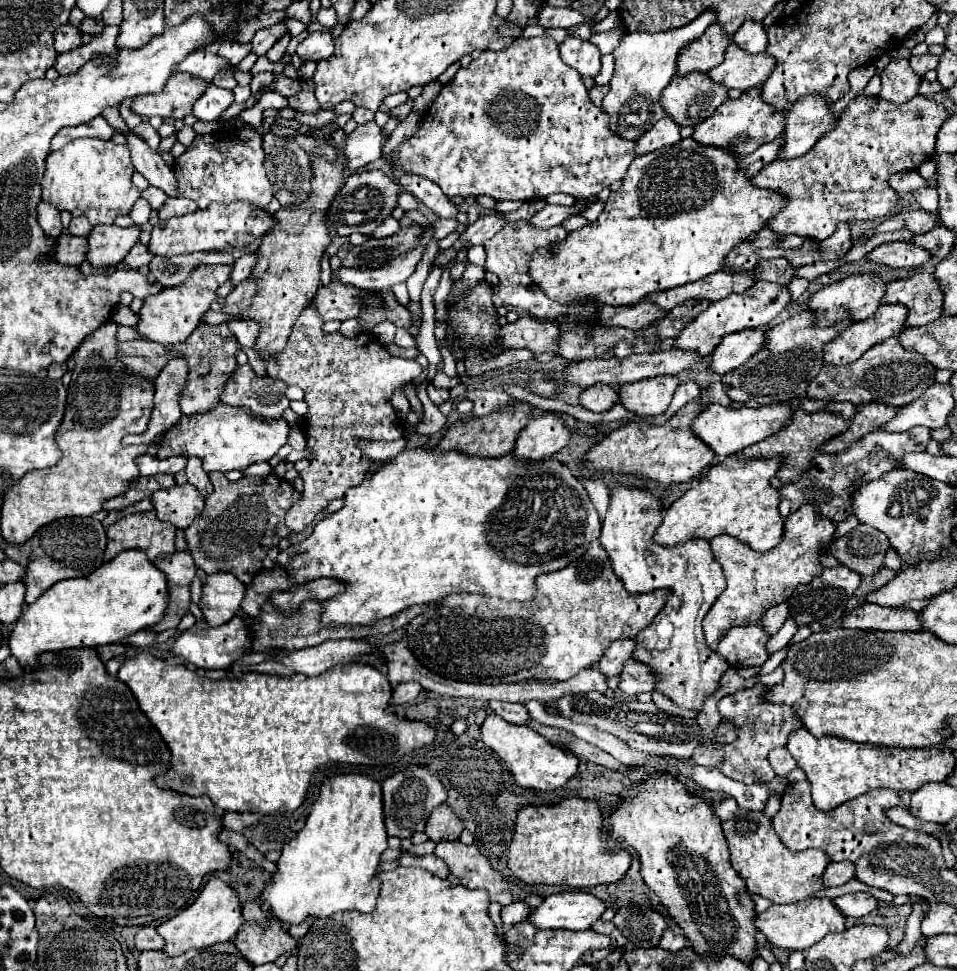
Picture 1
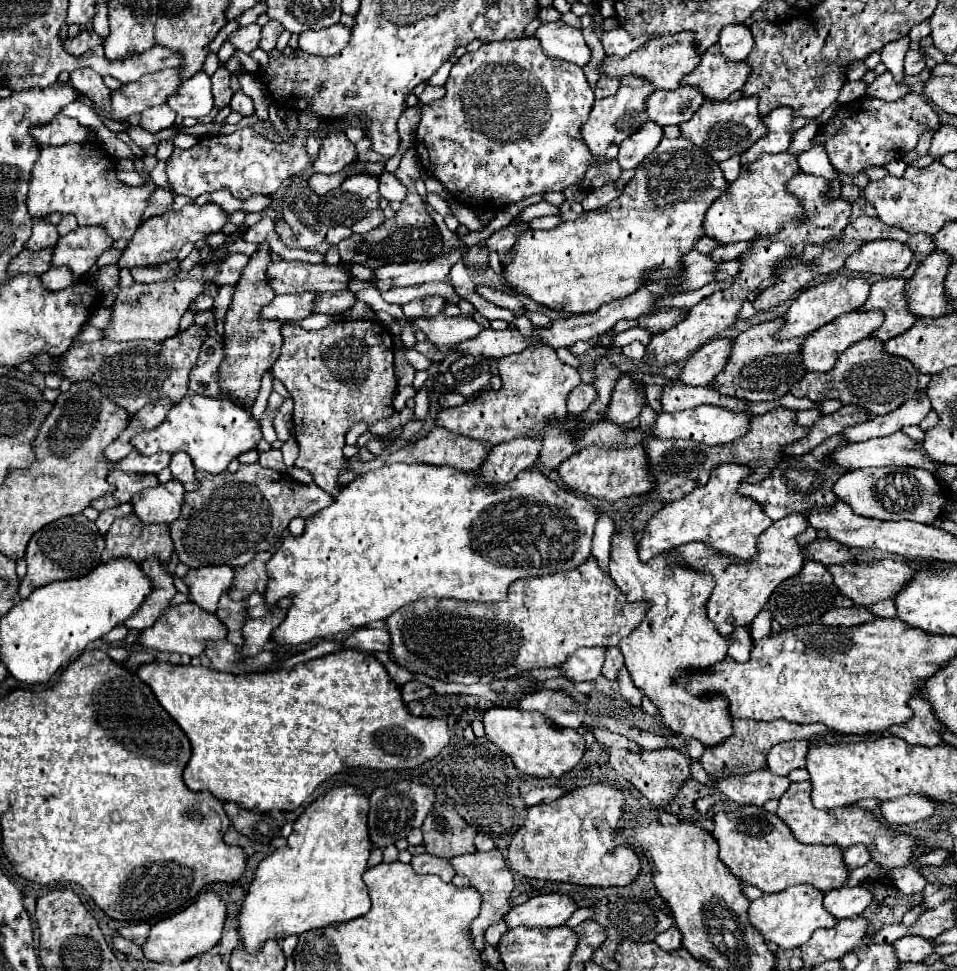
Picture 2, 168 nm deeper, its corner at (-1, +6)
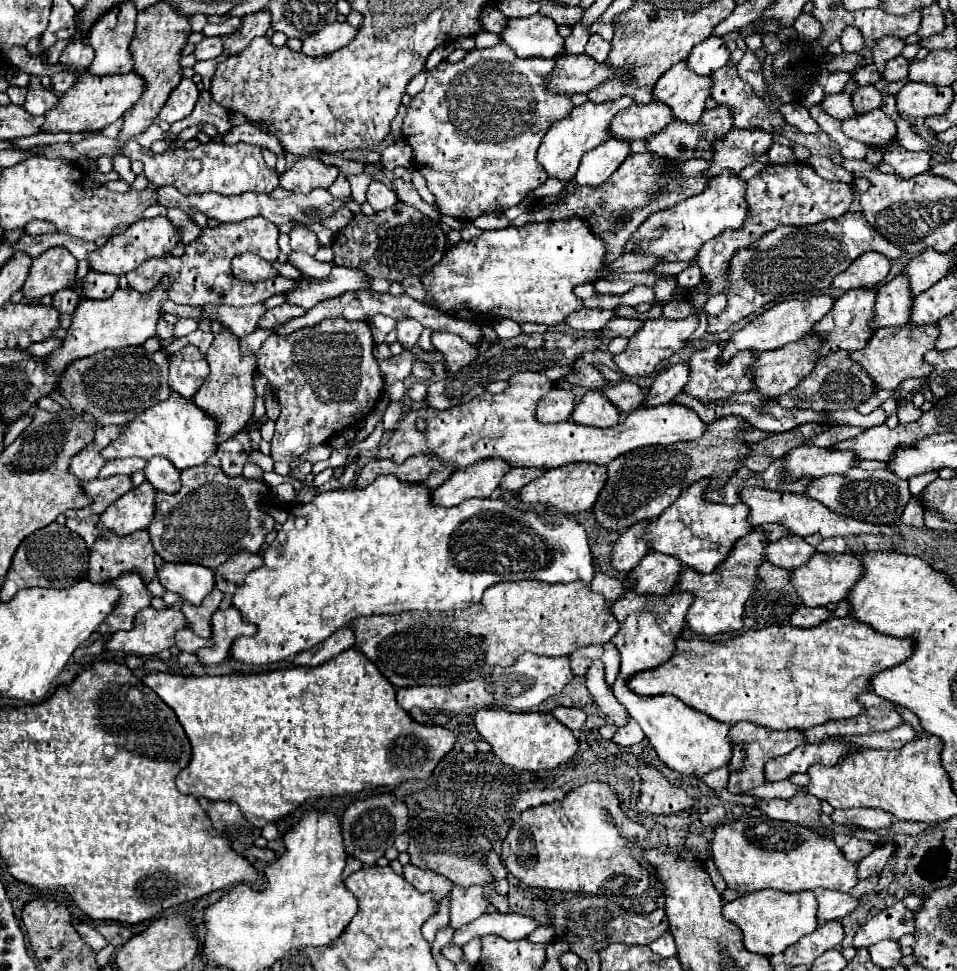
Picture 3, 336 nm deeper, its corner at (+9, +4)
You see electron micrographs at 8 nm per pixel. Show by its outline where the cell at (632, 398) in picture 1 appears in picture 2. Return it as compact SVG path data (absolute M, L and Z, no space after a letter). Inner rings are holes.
M619 377L613 387L611 401L603 413L603 419L619 425L635 421L643 409L643 397L639 393L639 387L641 385L637 381L629 377Z

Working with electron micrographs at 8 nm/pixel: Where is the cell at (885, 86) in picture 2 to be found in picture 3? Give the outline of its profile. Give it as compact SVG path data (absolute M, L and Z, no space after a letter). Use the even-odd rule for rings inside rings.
M875 85L859 87L853 93L853 107L855 107L857 113L867 113L867 111L873 111L881 105L883 105L883 95Z

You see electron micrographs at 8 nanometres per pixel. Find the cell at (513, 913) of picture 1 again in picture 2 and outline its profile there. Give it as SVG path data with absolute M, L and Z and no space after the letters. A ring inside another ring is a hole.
M503 921L491 925L491 927L487 929L487 933L485 933L485 941L487 941L487 945L497 945L497 943L499 943L499 937L501 937L505 931L507 931L507 925L505 925Z

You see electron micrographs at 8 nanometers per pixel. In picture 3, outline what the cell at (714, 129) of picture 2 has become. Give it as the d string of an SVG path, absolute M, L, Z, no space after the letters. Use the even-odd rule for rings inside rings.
M719 105L715 109L705 109L699 123L693 123L693 125L685 123L681 119L673 119L667 127L663 127L659 133L655 133L647 139L647 149L655 155L681 159L681 161L687 161L687 159L707 159L709 161L713 155L713 143L719 139L725 139L727 131L731 127L733 127L731 109Z

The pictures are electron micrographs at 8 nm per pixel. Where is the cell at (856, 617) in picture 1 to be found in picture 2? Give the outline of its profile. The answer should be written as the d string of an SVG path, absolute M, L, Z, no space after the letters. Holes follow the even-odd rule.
M851 607L851 609L829 609L829 613L821 615L823 625L841 625L841 627L853 627L867 621L873 621L875 615L865 611L863 607Z

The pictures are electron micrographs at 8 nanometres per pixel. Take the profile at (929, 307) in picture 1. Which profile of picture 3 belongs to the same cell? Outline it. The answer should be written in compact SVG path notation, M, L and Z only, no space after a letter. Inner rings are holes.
M851 289L835 301L835 307L815 325L815 333L821 335L821 339L823 339L823 347L819 353L821 357L829 355L837 349L857 351L857 349L865 347L865 343L875 333L875 329L871 329L871 321L875 317L875 299L877 299L875 289Z

